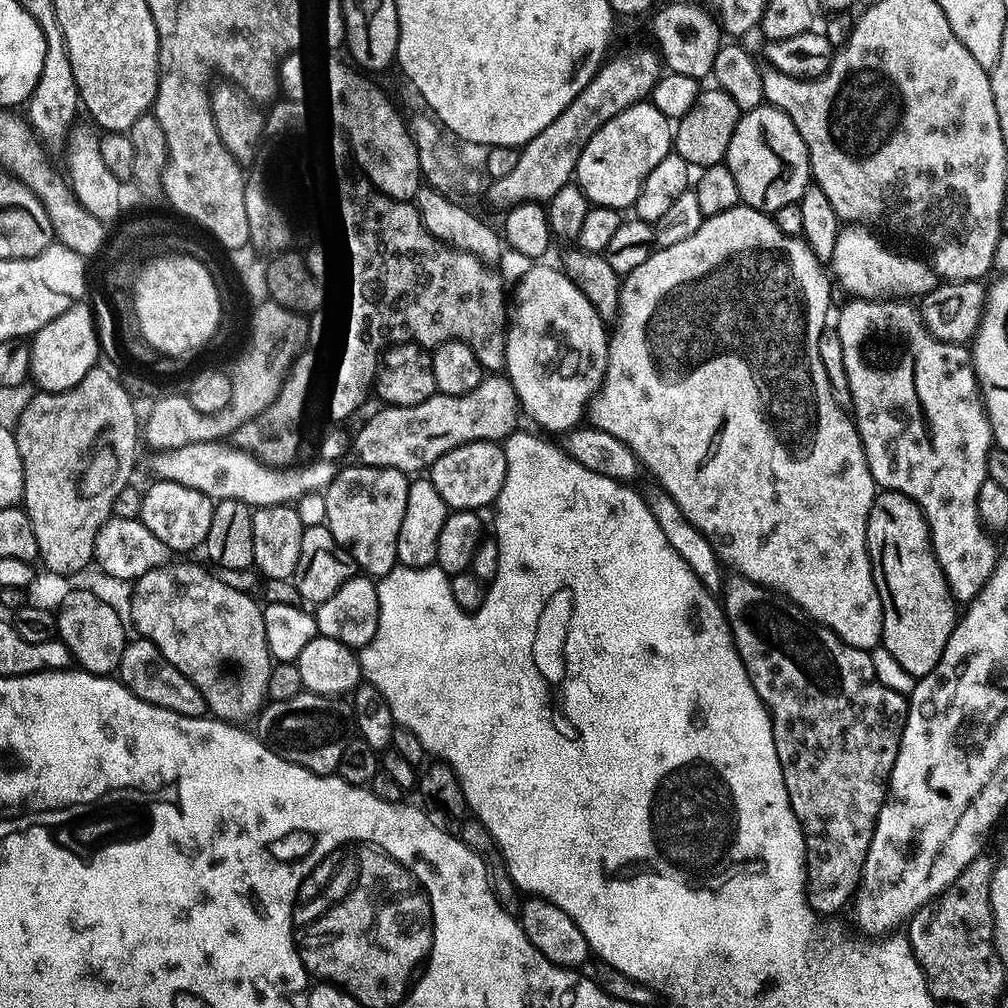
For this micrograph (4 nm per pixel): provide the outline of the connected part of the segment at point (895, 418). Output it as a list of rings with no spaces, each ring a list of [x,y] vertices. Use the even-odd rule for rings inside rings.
[[[863,298],[849,299],[849,304],[840,312],[840,321],[834,324],[835,330],[840,335],[840,341],[844,344],[842,358],[846,358],[846,378],[848,379],[848,395],[850,397],[850,412],[856,422],[856,429],[860,435],[860,441],[866,454],[866,462],[872,471],[874,482],[881,489],[889,492],[901,492],[906,494],[923,510],[928,520],[928,528],[932,532],[932,548],[936,551],[940,565],[944,570],[944,577],[948,582],[948,588],[952,592],[953,600],[957,602],[970,602],[986,586],[990,574],[994,574],[998,559],[998,544],[987,540],[985,529],[980,522],[978,514],[978,490],[982,490],[982,482],[988,479],[987,458],[994,447],[992,439],[992,427],[988,421],[988,414],[984,410],[984,401],[980,394],[980,386],[976,382],[976,369],[972,367],[972,353],[965,345],[942,342],[931,336],[924,329],[924,323],[920,321],[919,311],[912,308],[911,303],[900,298],[885,298],[882,300],[865,300]]]

